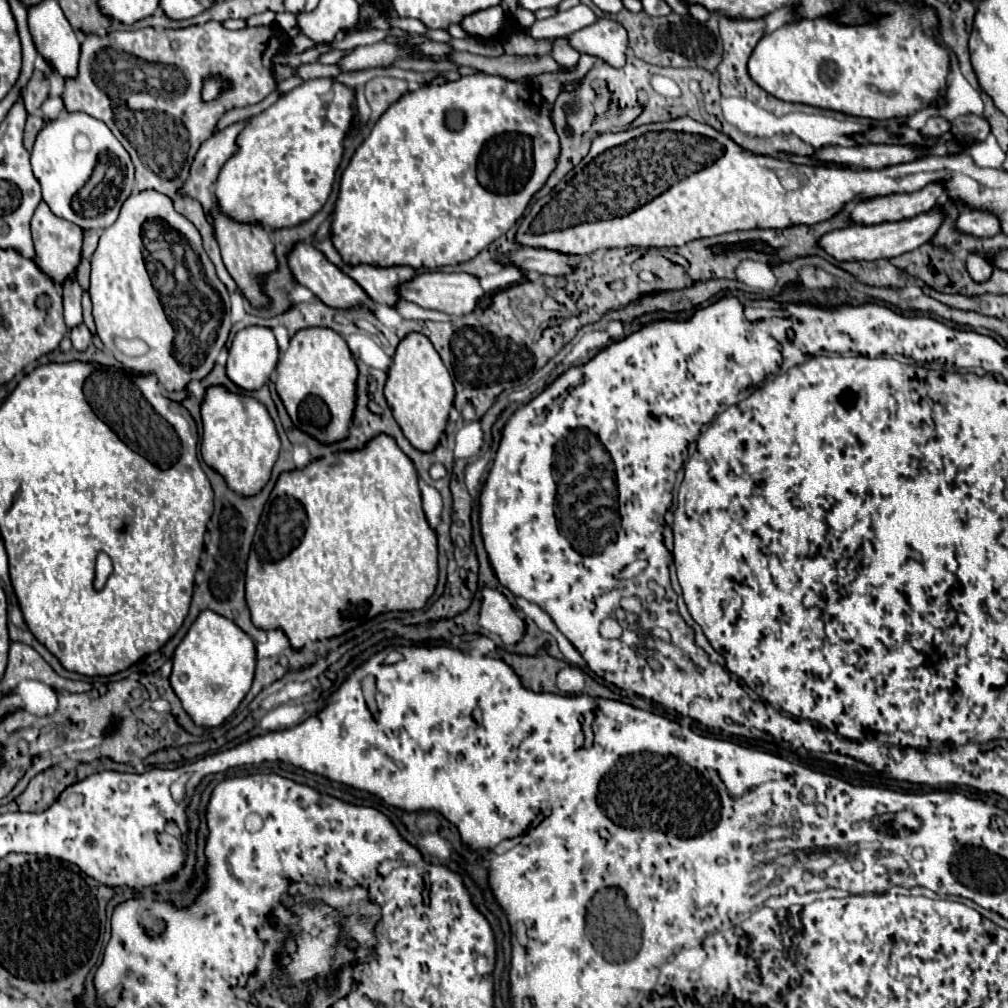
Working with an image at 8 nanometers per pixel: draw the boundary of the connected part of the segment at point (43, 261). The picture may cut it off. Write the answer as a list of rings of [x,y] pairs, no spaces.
[[[39,203],[39,207],[35,209],[33,219],[31,219],[31,231],[33,231],[34,249],[37,251],[39,263],[37,267],[51,277],[57,285],[63,285],[69,275],[75,273],[79,261],[81,261],[81,245],[83,245],[83,229],[73,225],[71,221],[59,219],[51,213],[49,205]]]

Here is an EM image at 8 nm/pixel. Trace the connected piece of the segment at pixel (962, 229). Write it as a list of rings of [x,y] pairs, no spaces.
[[[963,209],[955,221],[955,229],[959,233],[977,237],[977,239],[985,239],[985,237],[993,237],[999,233],[999,225],[997,225],[997,217],[993,217],[993,213],[977,213],[977,211],[969,211]]]

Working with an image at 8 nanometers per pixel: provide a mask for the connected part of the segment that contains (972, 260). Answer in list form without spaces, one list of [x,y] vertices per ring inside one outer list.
[[[969,253],[965,265],[967,265],[971,279],[977,281],[977,283],[989,281],[989,277],[993,273],[993,265],[989,265],[989,261],[985,261],[985,257],[981,257],[979,253]]]

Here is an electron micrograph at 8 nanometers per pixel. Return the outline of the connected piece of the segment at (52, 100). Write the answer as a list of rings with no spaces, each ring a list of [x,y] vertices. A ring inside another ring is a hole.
[[[49,97],[45,99],[45,103],[41,105],[43,111],[43,121],[53,121],[63,113],[63,101],[61,97]]]

